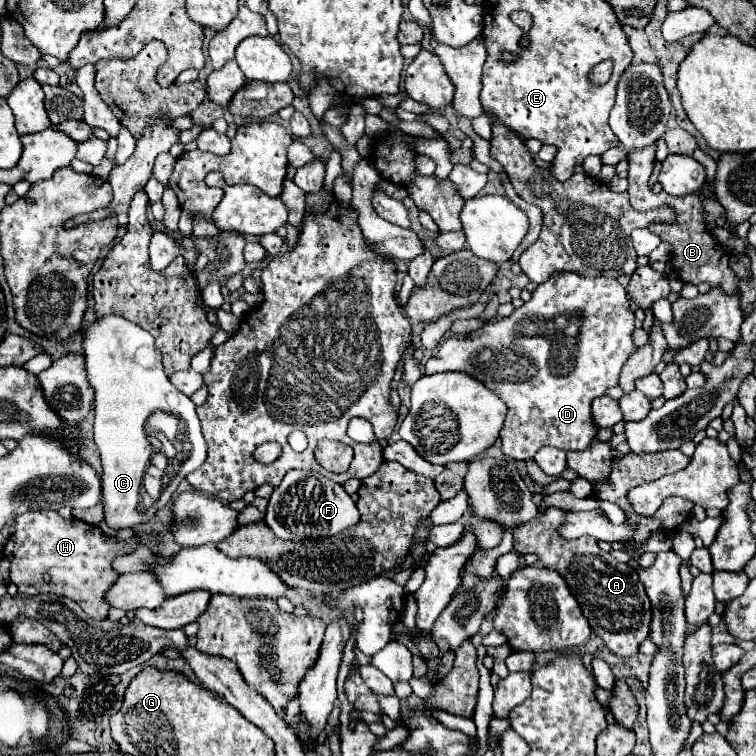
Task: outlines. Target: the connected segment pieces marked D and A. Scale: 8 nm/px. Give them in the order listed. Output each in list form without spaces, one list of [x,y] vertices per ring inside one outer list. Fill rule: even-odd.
[[[561,272],[539,284],[531,300],[513,310],[511,316],[495,316],[487,320],[481,330],[467,336],[451,336],[441,346],[437,356],[425,364],[425,374],[463,372],[485,384],[509,408],[507,420],[501,428],[503,454],[513,460],[531,460],[541,446],[553,446],[565,452],[589,448],[597,430],[591,418],[591,402],[617,386],[623,364],[637,350],[631,342],[635,314],[627,298],[627,290],[615,278],[581,278],[581,274]],[[553,322],[577,324],[573,330],[551,328]]]
[[[551,506],[541,518],[521,524],[513,534],[513,548],[517,554],[535,554],[545,568],[559,572],[579,602],[583,616],[589,620],[591,630],[605,642],[605,646],[617,656],[633,656],[639,652],[637,646],[649,636],[651,602],[645,588],[639,582],[635,568],[603,552],[597,538],[581,536],[573,542],[561,538],[557,526],[565,522],[565,514],[565,510]]]

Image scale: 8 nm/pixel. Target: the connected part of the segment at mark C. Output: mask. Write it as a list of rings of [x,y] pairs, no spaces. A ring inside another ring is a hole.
[[[105,316],[99,322],[89,324],[83,334],[83,350],[85,350],[85,368],[91,386],[95,388],[95,444],[101,452],[103,462],[103,514],[105,522],[111,530],[121,528],[137,528],[149,522],[157,510],[167,506],[177,492],[179,482],[191,472],[197,470],[207,456],[207,444],[201,434],[201,424],[195,414],[195,404],[189,396],[177,390],[163,372],[161,352],[155,346],[153,336],[139,328],[133,322],[127,322],[121,316]],[[155,412],[171,414],[177,422],[173,430],[167,426],[157,426],[159,422],[151,422]]]

